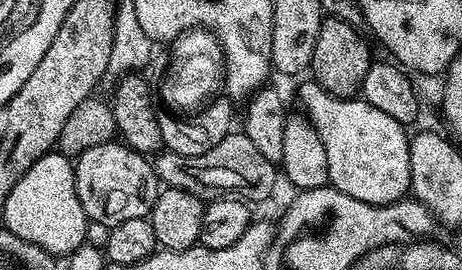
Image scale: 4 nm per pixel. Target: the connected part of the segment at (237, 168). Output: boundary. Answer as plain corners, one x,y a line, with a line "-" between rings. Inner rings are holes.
231,133
219,141
207,153
198,155
180,155
168,149
162,150
155,159
157,178
165,187
179,187
192,195
209,199
238,197
257,205
277,187
279,167
257,148
257,139
247,137
244,133

